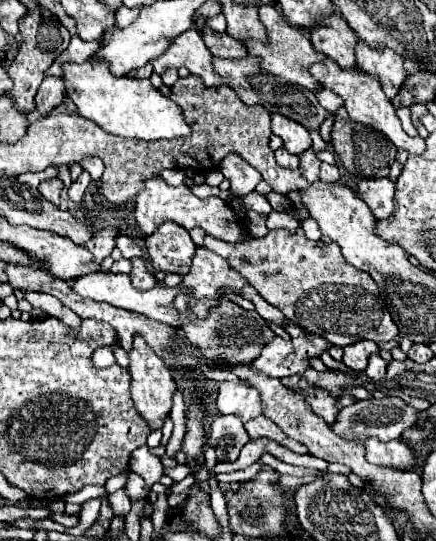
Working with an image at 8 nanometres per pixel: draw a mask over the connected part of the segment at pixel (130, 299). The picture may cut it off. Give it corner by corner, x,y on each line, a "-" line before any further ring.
91,273
91,275
85,275
85,277
79,277
71,283
71,289
81,295
81,297
89,297
93,301
105,301
105,303
113,303
115,307
121,307
121,309
127,309
127,311
135,311
135,313
141,313
141,315
147,315
149,319
155,319
155,321
161,321
161,323
167,323
175,329
181,327
181,319
179,319
179,313
177,309
173,307
173,301
175,297
179,295
179,289
181,287
165,287
163,283
157,283
153,289
149,291
137,291
133,285
131,285
131,279
129,275
115,275
115,273

